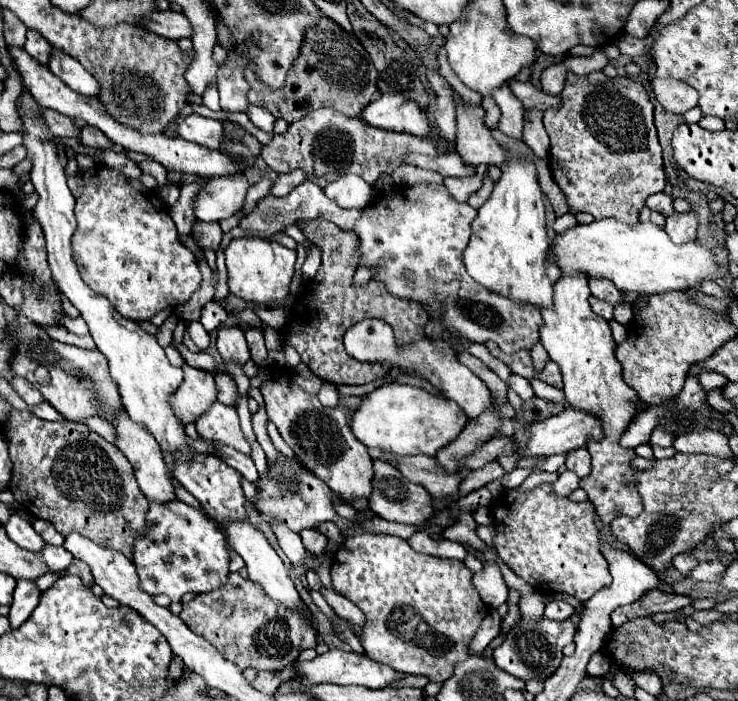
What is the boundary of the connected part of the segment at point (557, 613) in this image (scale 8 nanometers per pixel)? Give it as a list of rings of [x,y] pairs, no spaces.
[[[550,601],[546,605],[544,615],[548,619],[554,619],[554,621],[564,621],[564,619],[568,619],[568,617],[574,615],[574,607],[568,605],[568,603],[564,603],[564,601]]]

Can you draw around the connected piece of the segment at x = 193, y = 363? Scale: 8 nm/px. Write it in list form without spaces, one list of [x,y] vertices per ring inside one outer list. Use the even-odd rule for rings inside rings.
[[[172,341],[172,345],[180,351],[182,359],[184,359],[190,367],[208,371],[209,373],[212,373],[212,375],[216,375],[218,373],[214,359],[212,359],[206,351],[200,351],[200,353],[190,353],[190,351],[186,349],[186,345],[184,345],[184,343],[176,343],[176,341]]]

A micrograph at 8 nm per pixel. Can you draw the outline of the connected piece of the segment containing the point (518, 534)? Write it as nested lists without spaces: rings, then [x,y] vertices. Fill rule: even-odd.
[[[540,483],[530,491],[520,489],[508,489],[504,491],[494,503],[492,503],[492,519],[494,519],[494,549],[500,555],[500,559],[528,585],[532,581],[538,583],[542,591],[564,591],[574,595],[580,603],[588,601],[596,591],[608,587],[612,583],[608,561],[600,553],[600,535],[598,525],[594,519],[594,507],[592,503],[572,503],[566,497],[560,497],[552,491],[550,483]]]

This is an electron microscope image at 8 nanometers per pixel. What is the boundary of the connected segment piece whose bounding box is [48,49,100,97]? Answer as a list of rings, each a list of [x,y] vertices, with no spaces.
[[[52,49],[50,61],[48,61],[48,69],[56,77],[60,77],[76,93],[98,97],[100,89],[98,89],[96,79],[74,57],[70,57],[68,53],[64,53],[60,49]]]

